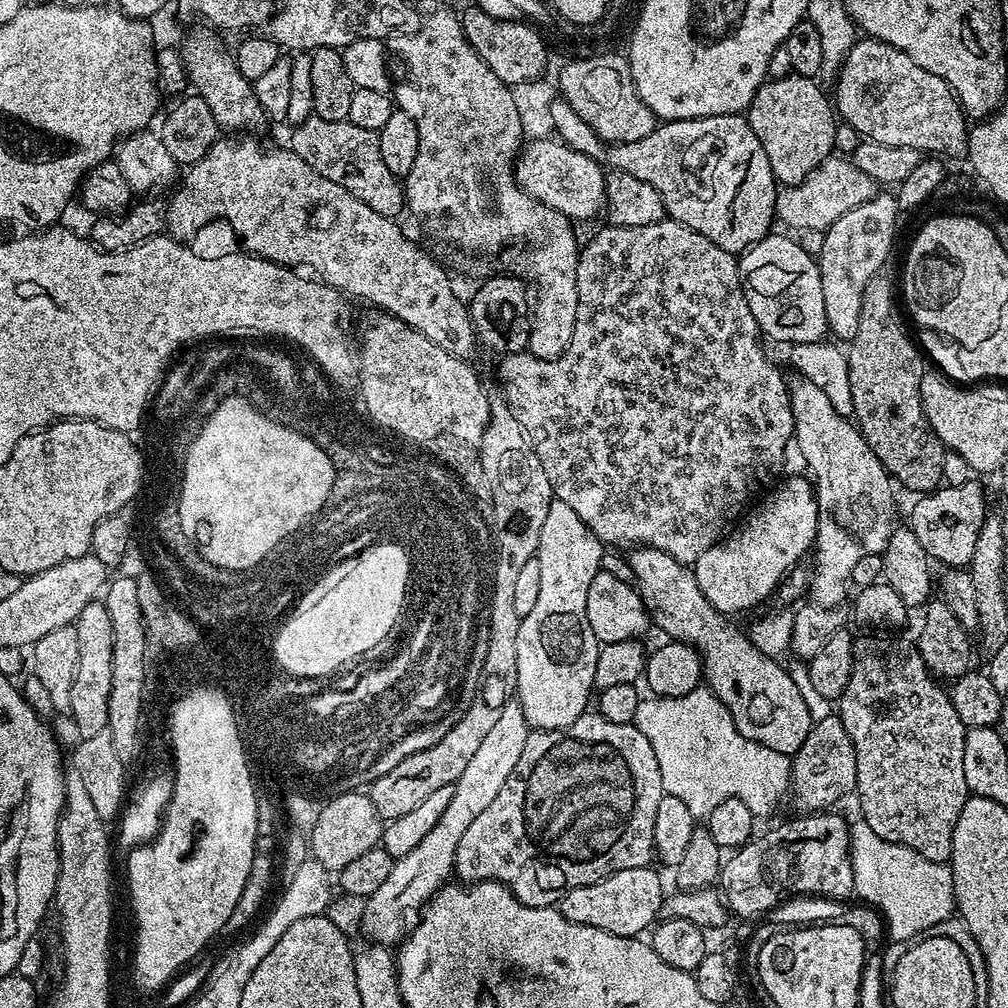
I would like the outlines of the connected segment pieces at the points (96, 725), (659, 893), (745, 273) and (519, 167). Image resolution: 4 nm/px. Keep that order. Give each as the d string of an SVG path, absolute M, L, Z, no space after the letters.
M99 599L89 602L86 608L78 614L74 627L78 634L80 665L78 674L74 678L74 687L70 689L70 719L76 727L77 737L88 739L108 727L108 715L110 714L110 688L114 678L114 626L110 620L107 603Z
M649 866L618 870L605 880L590 886L578 886L560 899L558 910L570 922L578 922L582 926L594 926L615 936L639 937L657 923L666 899L664 884L654 869Z
M776 235L765 236L743 253L738 260L740 281L746 294L746 302L750 306L750 314L754 314L757 326L767 339L769 336L772 340L781 340L785 346L821 343L828 332L828 322L826 302L822 302L820 265L814 259L813 253L805 250L795 239Z
M550 136L530 140L517 156L513 172L516 183L528 196L558 210L574 222L588 220L599 213L601 215L607 207L607 177L603 165L558 138Z

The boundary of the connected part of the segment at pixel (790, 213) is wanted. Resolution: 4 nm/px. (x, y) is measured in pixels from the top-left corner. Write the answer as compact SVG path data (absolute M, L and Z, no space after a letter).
M833 154L823 160L813 172L800 184L785 187L776 197L776 214L779 223L788 228L800 228L809 232L826 230L846 210L854 210L854 206L862 206L870 198L878 195L878 185L870 178L870 174L862 174L851 159L844 160L839 154Z

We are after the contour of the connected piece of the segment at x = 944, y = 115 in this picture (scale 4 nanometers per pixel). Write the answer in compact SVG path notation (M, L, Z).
M857 39L837 79L835 111L843 123L845 120L854 131L861 132L859 135L863 139L882 142L886 146L914 146L914 150L922 154L949 152L956 156L967 149L970 120L956 93L945 80L938 78L938 74L930 74L930 70L918 66L918 62L914 62L914 58L910 58L902 50L881 40Z

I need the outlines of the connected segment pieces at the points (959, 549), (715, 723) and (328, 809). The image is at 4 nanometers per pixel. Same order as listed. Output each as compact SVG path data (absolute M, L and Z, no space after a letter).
M979 479L966 482L966 486L941 486L917 500L920 501L912 508L910 527L918 542L922 542L922 550L926 550L933 561L941 560L942 565L948 568L963 569L971 565L984 519L990 515L988 500L984 497Z
M706 686L695 688L690 694L685 696L657 696L655 698L641 698L638 702L638 714L634 721L636 728L642 730L642 734L646 734L646 738L650 738L650 746L654 746L654 758L658 758L658 770L662 770L662 786L665 793L674 798L678 798L690 809L690 814L694 814L698 818L706 818L710 814L710 810L714 810L714 806L718 806L718 802L726 802L730 798L738 798L742 802L746 802L746 806L750 806L753 816L763 818L768 816L780 804L780 799L787 797L790 792L792 783L792 761L789 757L778 754L774 750L770 750L766 746L762 746L753 740L742 738L742 734L738 734L738 730L734 726L734 718L730 718L730 710L726 710L726 706L715 694Z
M355 790L331 797L323 805L318 822L310 833L310 856L332 874L339 874L354 858L377 847L382 840L382 821L372 804L371 795Z

